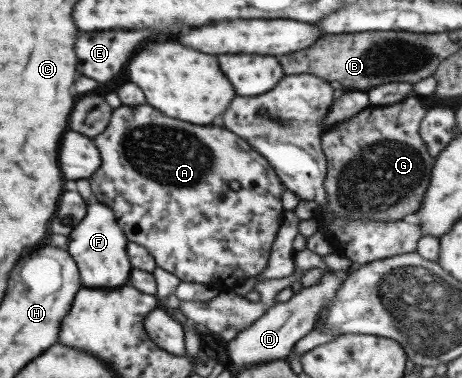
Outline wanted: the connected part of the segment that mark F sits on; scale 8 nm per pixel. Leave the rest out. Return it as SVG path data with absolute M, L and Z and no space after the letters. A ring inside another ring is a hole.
M90 204L86 208L86 216L69 235L67 250L79 268L82 287L121 288L128 284L133 269L127 254L129 241L120 229L112 208L104 204Z

